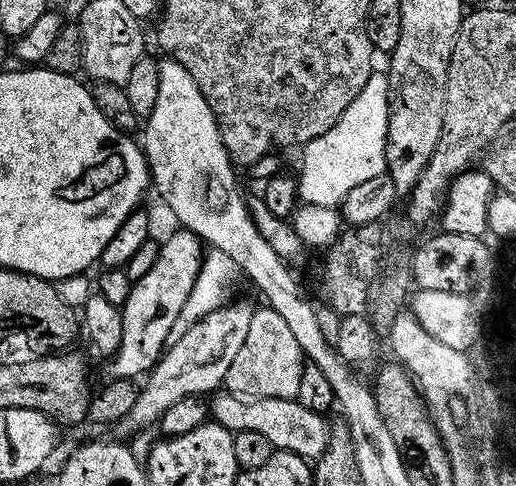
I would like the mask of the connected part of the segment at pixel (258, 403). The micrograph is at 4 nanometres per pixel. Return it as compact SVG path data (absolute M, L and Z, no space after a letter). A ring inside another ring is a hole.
M220 391L211 398L210 413L215 422L229 431L243 432L253 429L256 433L264 433L275 450L295 452L308 461L321 457L330 439L329 420L326 421L321 412L307 409L304 405L300 405L297 399L289 396L284 398L255 396L249 399L233 392Z

